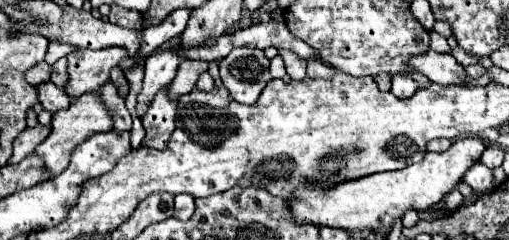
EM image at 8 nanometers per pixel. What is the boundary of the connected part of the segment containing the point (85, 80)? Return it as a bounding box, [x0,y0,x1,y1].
[64,49,128,97]

